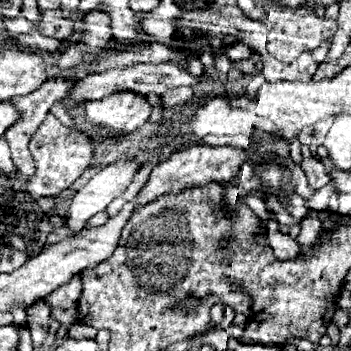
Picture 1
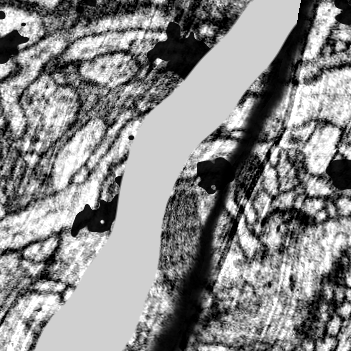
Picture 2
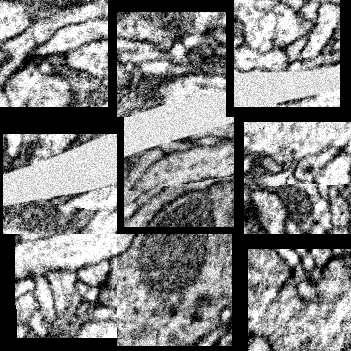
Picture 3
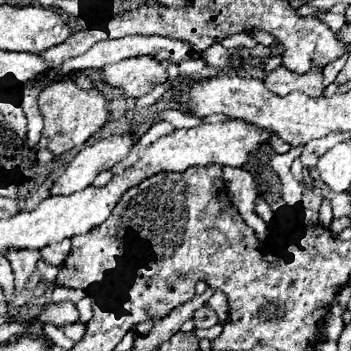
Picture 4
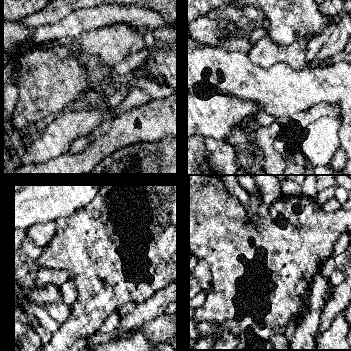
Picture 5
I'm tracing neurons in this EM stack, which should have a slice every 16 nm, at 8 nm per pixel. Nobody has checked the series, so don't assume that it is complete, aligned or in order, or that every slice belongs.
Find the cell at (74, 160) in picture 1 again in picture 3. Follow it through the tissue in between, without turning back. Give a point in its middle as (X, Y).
(38, 99)

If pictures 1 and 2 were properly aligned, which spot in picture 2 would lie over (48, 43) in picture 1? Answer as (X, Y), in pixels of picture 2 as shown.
(48, 0)

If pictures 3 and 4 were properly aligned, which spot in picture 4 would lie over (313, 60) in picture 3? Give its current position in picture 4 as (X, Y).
(349, 83)

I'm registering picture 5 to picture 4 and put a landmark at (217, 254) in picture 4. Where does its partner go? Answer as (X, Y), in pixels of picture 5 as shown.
(201, 223)

